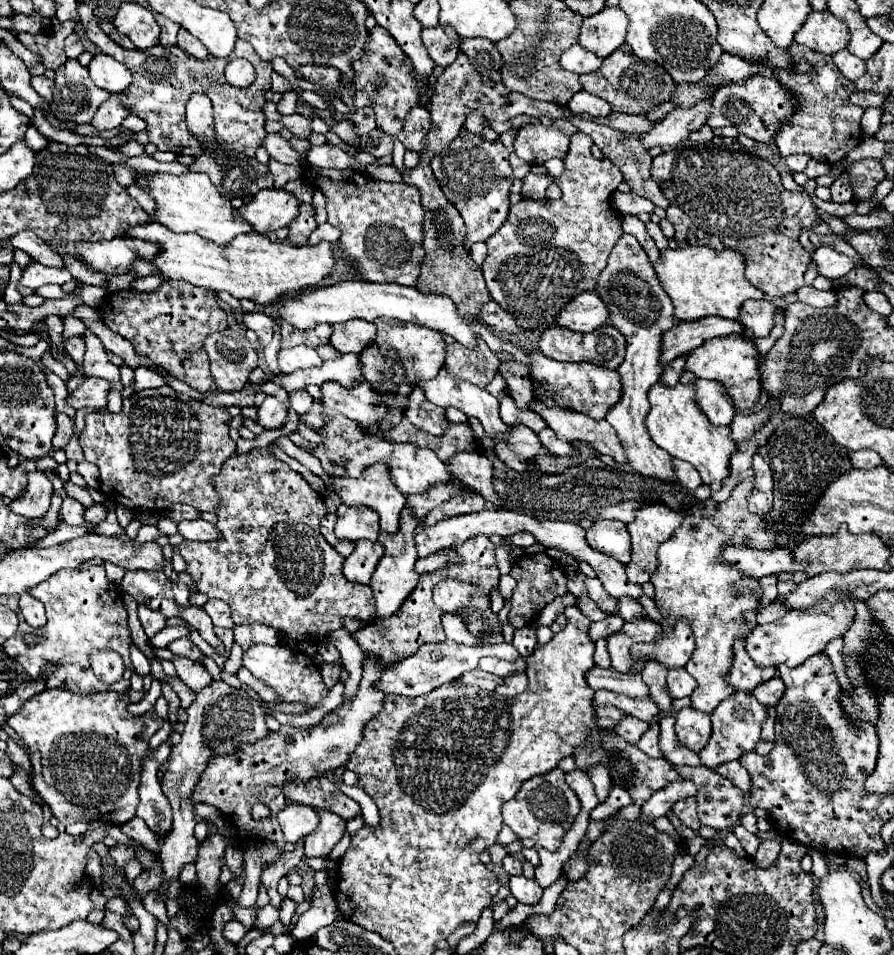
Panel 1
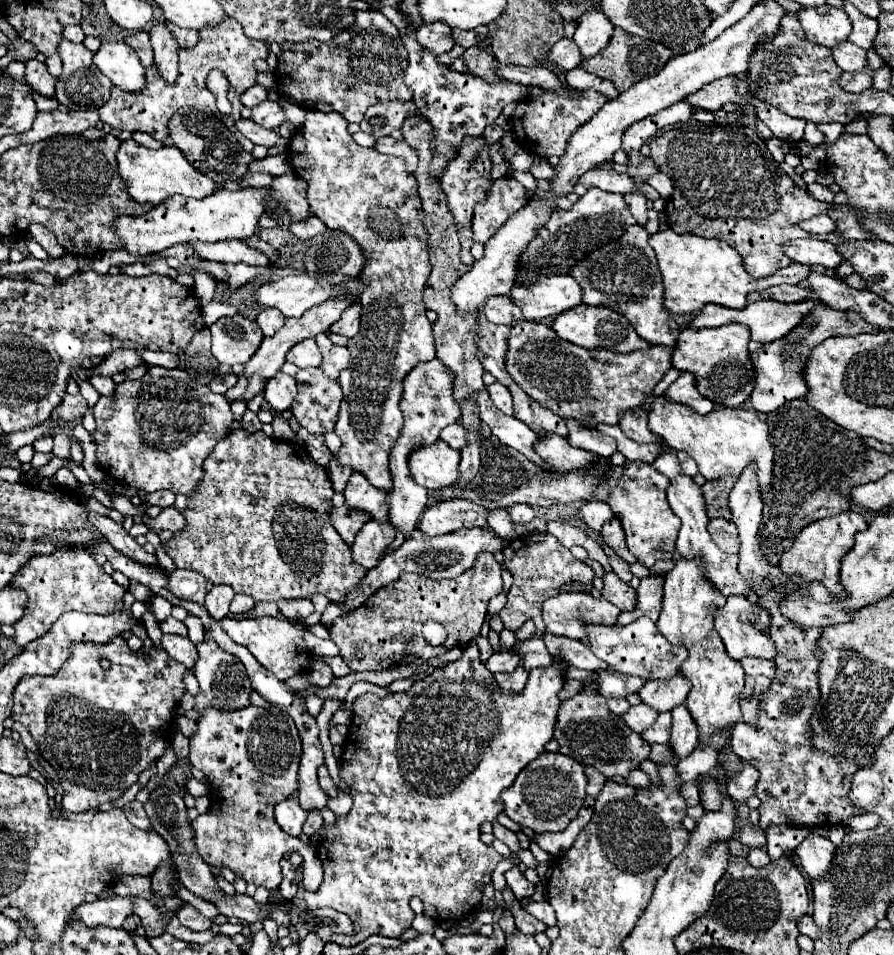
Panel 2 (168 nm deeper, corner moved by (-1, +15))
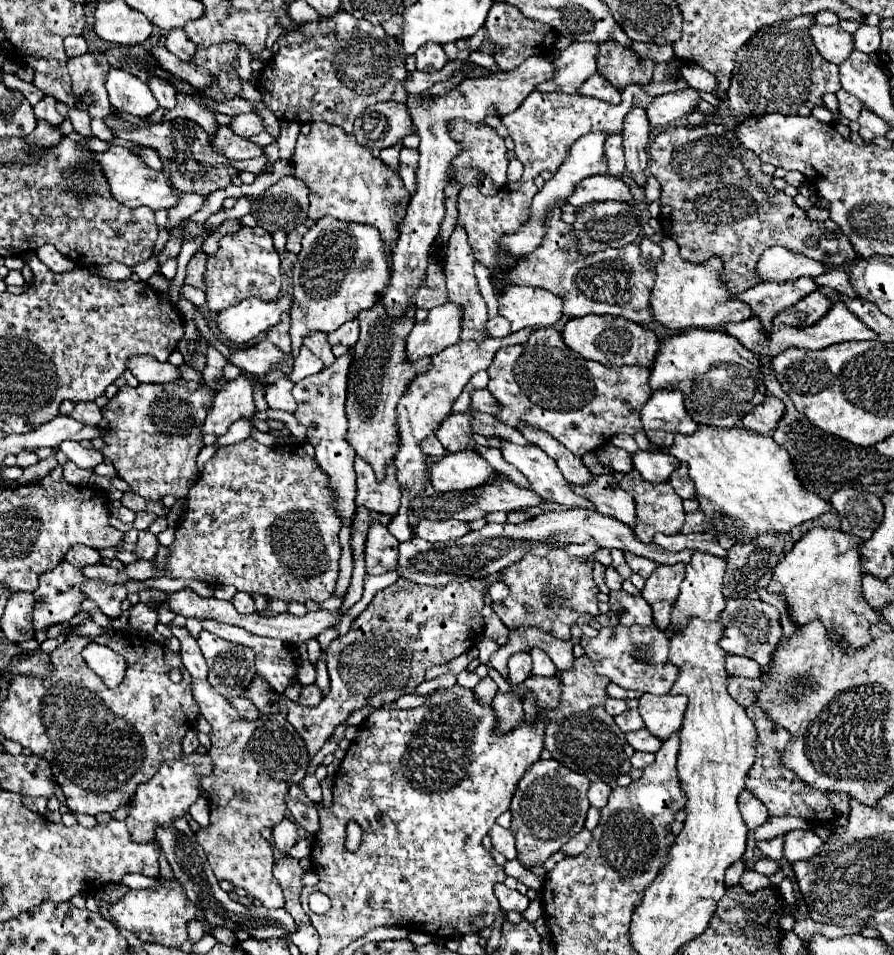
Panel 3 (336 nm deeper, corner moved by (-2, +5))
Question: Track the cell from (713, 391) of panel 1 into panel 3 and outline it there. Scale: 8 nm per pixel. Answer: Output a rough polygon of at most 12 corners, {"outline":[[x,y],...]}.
{"outline":[[657,390],[641,412],[657,446],[693,434],[679,390]]}

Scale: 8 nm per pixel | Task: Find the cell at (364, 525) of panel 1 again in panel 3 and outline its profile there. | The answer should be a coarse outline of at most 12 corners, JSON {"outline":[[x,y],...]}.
{"outline":[[355,458],[355,504],[395,516],[401,500],[395,466],[383,482]]}

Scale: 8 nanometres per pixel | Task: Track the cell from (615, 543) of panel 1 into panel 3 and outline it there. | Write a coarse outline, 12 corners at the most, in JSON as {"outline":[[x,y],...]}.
{"outline":[[625,554],[631,570],[643,578],[655,570],[653,560]]}

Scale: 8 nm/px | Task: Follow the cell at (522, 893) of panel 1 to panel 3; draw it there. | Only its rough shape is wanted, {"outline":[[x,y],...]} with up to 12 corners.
{"outline":[[495,884],[495,896],[505,912],[523,912],[529,898],[505,884]]}

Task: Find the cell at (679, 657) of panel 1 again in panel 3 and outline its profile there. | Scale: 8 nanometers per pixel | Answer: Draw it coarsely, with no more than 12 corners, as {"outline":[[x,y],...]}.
{"outline":[[649,626],[581,638],[595,672],[649,694],[679,674],[667,636]]}

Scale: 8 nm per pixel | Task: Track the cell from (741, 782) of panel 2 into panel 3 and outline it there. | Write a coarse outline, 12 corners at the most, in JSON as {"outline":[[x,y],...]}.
{"outline":[[751,792],[739,794],[739,810],[749,830],[769,818],[765,804]]}

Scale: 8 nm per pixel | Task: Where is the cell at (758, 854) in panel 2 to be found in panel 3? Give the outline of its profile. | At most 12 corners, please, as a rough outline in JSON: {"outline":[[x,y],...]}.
{"outline":[[747,868],[739,880],[747,892],[771,886],[769,878]]}

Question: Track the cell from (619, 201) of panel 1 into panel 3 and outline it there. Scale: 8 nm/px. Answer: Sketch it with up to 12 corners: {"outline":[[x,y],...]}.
{"outline":[[591,176],[575,186],[569,204],[623,200],[623,180]]}

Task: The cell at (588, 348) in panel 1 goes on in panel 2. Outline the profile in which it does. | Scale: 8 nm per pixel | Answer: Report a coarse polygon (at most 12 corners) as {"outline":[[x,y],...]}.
{"outline":[[578,306],[552,330],[586,350],[634,352],[648,344],[610,308]]}

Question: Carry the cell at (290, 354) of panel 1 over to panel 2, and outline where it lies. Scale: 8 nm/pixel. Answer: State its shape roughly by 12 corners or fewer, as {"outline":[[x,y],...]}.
{"outline":[[306,338],[290,348],[286,360],[298,368],[320,366],[316,340]]}

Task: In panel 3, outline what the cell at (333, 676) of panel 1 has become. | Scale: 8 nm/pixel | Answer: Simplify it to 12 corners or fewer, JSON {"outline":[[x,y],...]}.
{"outline":[[315,684],[301,686],[299,704],[317,706],[321,692]]}

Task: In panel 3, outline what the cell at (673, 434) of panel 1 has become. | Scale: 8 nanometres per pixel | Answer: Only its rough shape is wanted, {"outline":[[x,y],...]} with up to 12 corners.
{"outline":[[699,426],[689,464],[703,532],[727,550],[833,510],[771,436]]}

